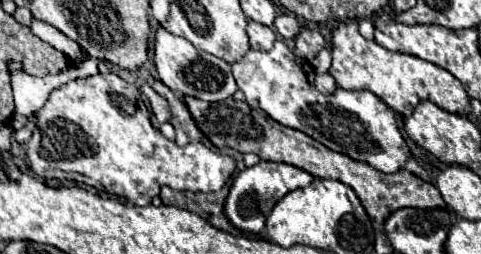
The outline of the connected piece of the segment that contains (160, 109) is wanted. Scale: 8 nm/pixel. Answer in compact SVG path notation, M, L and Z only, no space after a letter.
M143 84L143 86L141 86L141 94L149 100L151 110L153 110L153 114L155 114L155 118L157 118L159 124L163 124L163 122L167 122L167 120L171 118L171 114L169 114L169 104L167 104L165 98L159 96L149 84Z

